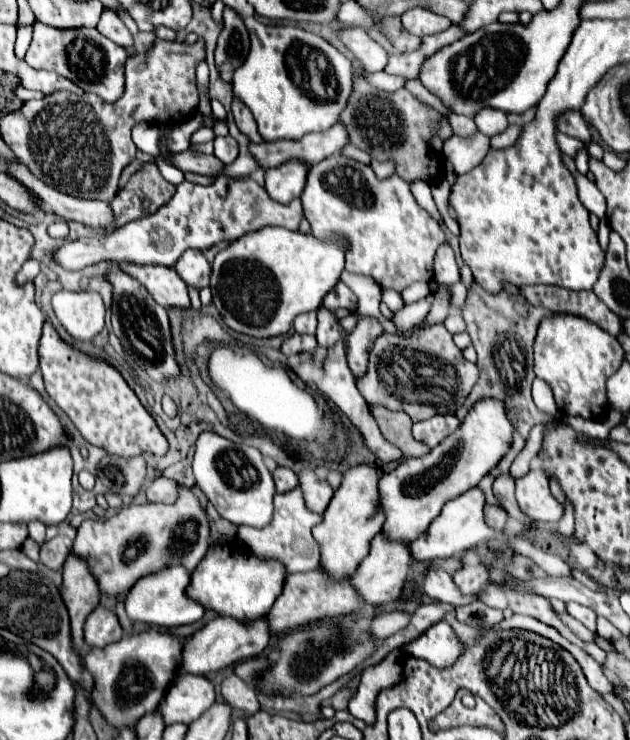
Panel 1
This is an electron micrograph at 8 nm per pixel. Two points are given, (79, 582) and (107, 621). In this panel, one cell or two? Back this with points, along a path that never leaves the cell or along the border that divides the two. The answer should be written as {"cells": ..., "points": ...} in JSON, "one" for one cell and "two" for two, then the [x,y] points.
{"cells":"two","points":[[88,648],[84,640],[84,624],[86,623],[88,616],[99,606]]}

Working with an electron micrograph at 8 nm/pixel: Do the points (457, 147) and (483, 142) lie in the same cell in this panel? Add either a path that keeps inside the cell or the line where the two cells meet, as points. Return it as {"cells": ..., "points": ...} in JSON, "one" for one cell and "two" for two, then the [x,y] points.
{"cells":"one","points":[[471,152]]}

